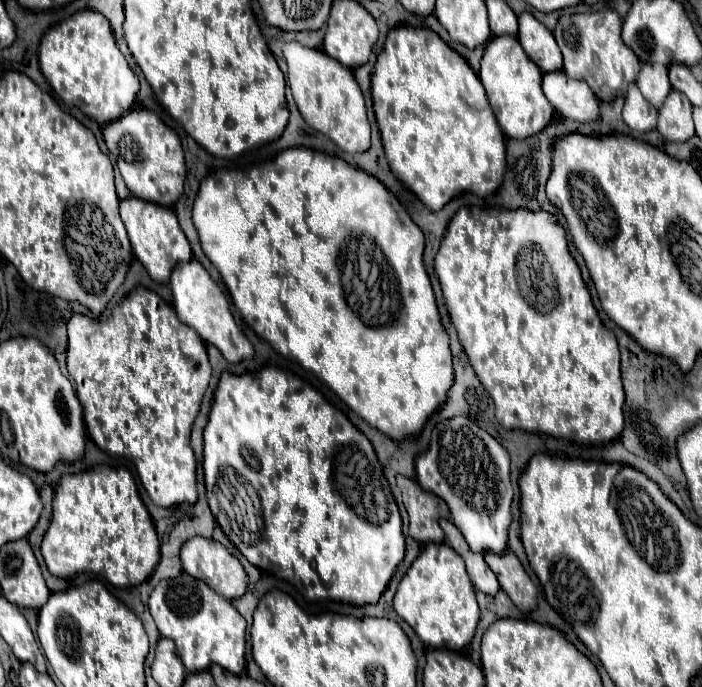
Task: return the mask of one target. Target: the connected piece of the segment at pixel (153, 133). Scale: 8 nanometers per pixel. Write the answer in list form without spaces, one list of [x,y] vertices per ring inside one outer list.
[[[131,108],[125,116],[103,126],[103,138],[109,152],[117,158],[119,172],[127,188],[141,200],[173,206],[183,194],[185,184],[185,156],[179,136],[165,126],[159,116],[145,108]]]

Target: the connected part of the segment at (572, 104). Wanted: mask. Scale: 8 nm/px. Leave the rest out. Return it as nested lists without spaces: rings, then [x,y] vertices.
[[[563,70],[543,74],[543,94],[553,104],[557,114],[581,124],[601,118],[599,100],[585,80],[569,78]]]

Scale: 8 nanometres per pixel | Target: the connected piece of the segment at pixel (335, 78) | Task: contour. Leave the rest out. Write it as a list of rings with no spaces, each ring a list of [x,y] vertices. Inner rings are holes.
[[[289,42],[283,48],[289,66],[289,86],[303,120],[323,132],[345,152],[365,152],[371,146],[371,126],[363,92],[353,78],[353,72],[321,50],[305,48],[299,42]]]

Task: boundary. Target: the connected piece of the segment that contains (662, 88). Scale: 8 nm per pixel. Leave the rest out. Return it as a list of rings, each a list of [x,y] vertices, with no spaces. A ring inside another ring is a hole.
[[[643,64],[637,76],[637,86],[647,102],[651,102],[655,108],[661,108],[671,92],[667,68],[663,64]]]

